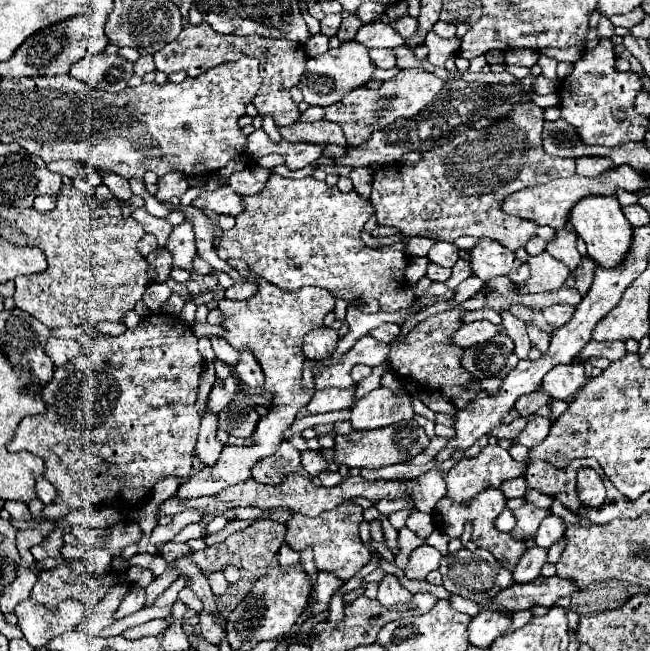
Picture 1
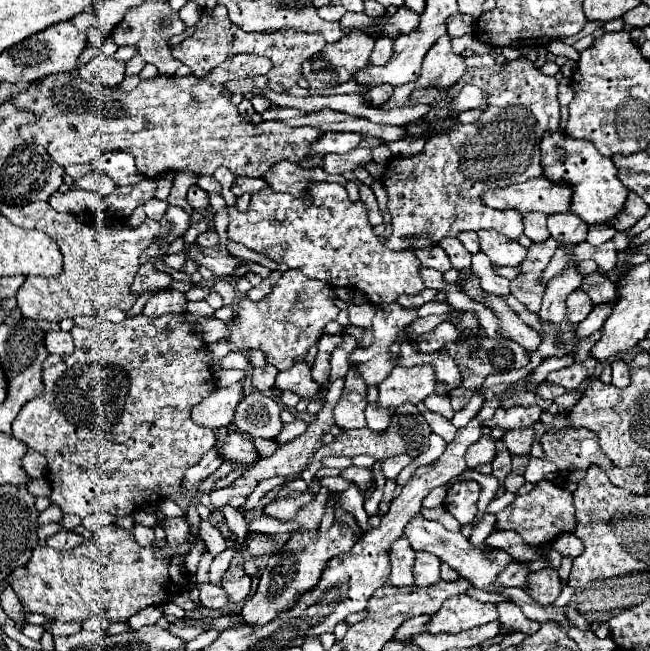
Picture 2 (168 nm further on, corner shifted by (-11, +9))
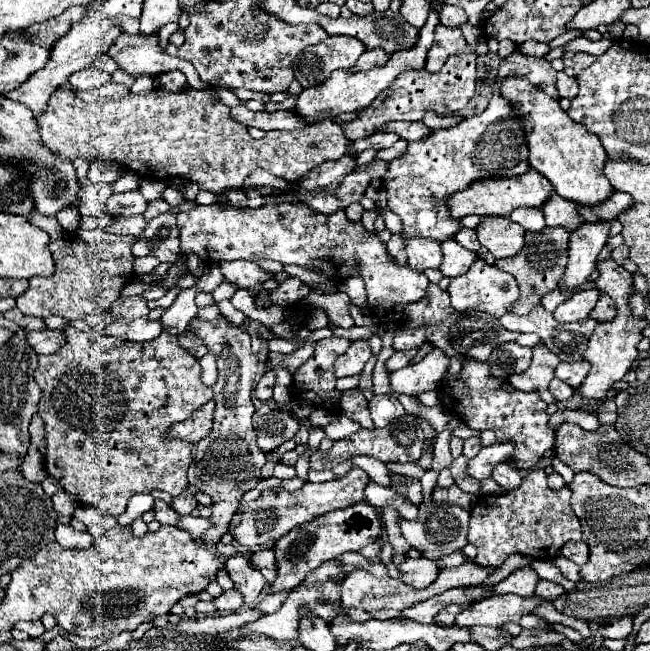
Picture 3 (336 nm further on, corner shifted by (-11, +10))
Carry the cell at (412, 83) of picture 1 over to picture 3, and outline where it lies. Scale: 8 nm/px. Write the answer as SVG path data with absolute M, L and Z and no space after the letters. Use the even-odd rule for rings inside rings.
M439 24L435 28L433 46L427 52L427 64L425 64L425 68L429 72L437 72L447 62L447 58L451 54L465 50L465 46L467 46L467 42L463 38L461 28L447 28L447 26Z

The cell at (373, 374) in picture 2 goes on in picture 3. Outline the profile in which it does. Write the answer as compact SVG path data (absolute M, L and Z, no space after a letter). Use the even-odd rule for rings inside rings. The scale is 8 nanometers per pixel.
M413 348L413 350L407 350L407 352L395 352L395 354L385 362L387 370L389 370L389 372L395 372L395 370L399 370L399 368L405 368L405 366L411 362L411 358L417 356L417 352L419 352L419 348Z

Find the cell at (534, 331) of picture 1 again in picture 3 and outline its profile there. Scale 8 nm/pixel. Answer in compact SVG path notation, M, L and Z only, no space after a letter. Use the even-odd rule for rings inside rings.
M583 222L577 232L571 232L569 238L569 262L559 282L561 288L579 288L587 282L595 270L599 252L609 240L611 224L587 224Z

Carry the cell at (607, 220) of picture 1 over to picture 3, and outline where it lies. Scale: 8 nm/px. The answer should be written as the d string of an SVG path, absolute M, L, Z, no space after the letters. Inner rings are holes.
M513 76L501 84L499 92L509 104L513 104L515 116L523 118L531 168L541 172L559 196L575 204L595 206L613 194L613 188L603 174L603 162L607 160L605 148L599 144L597 136L583 128L583 124L577 124L567 116L567 112L559 106L559 98L547 96L527 80Z

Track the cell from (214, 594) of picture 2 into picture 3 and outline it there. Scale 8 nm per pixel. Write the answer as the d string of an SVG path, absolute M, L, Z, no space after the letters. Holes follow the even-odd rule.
M227 590L227 592L223 592L223 596L215 598L215 600L213 600L213 604L217 606L219 614L237 612L237 610L241 610L241 608L245 606L245 602L243 602L243 596L241 596L237 590Z

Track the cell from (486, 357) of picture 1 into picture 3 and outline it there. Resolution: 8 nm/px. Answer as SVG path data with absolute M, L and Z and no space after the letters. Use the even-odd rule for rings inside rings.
M517 342L503 344L495 348L489 356L491 374L501 378L509 378L511 374L523 374L531 364L531 356L533 356L531 348L519 346Z

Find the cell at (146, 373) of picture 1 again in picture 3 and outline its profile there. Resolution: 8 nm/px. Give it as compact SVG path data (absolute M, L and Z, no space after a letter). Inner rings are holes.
M65 328L63 334L65 334L63 346L49 356L39 356L39 366L35 370L35 382L39 384L43 392L39 400L39 416L45 422L45 436L47 436L45 466L47 466L49 476L59 480L63 490L73 494L79 500L79 504L95 506L103 514L111 514L111 516L119 516L125 510L125 504L133 494L151 494L153 490L163 490L163 492L169 492L171 496L179 496L187 486L187 468L191 464L191 444L183 440L167 440L163 434L171 424L187 420L191 412L195 412L197 408L201 408L213 398L213 390L201 382L199 362L179 344L177 336L171 336L167 332L161 332L151 342L125 342L125 340L117 340L111 336L99 336L95 332L81 332L75 328Z

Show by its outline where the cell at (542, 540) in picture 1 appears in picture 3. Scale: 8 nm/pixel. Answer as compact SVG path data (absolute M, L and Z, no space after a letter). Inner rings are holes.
M583 540L571 542L571 544L565 544L561 548L561 556L565 556L571 562L575 562L577 566L583 566L589 560L589 548L587 548L587 544Z

